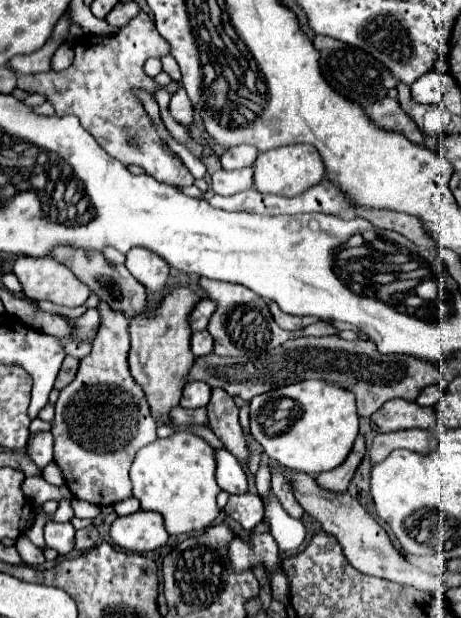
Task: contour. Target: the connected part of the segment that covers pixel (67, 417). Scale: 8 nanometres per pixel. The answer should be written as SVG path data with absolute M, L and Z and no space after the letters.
M100 302L102 324L94 338L92 352L80 360L76 378L60 390L56 402L56 416L52 420L54 436L54 462L60 466L64 484L74 494L74 498L86 500L96 506L112 506L124 498L132 496L132 482L128 470L134 462L136 452L156 440L156 420L150 414L144 390L136 384L128 370L128 318L120 312L114 312L106 302Z

